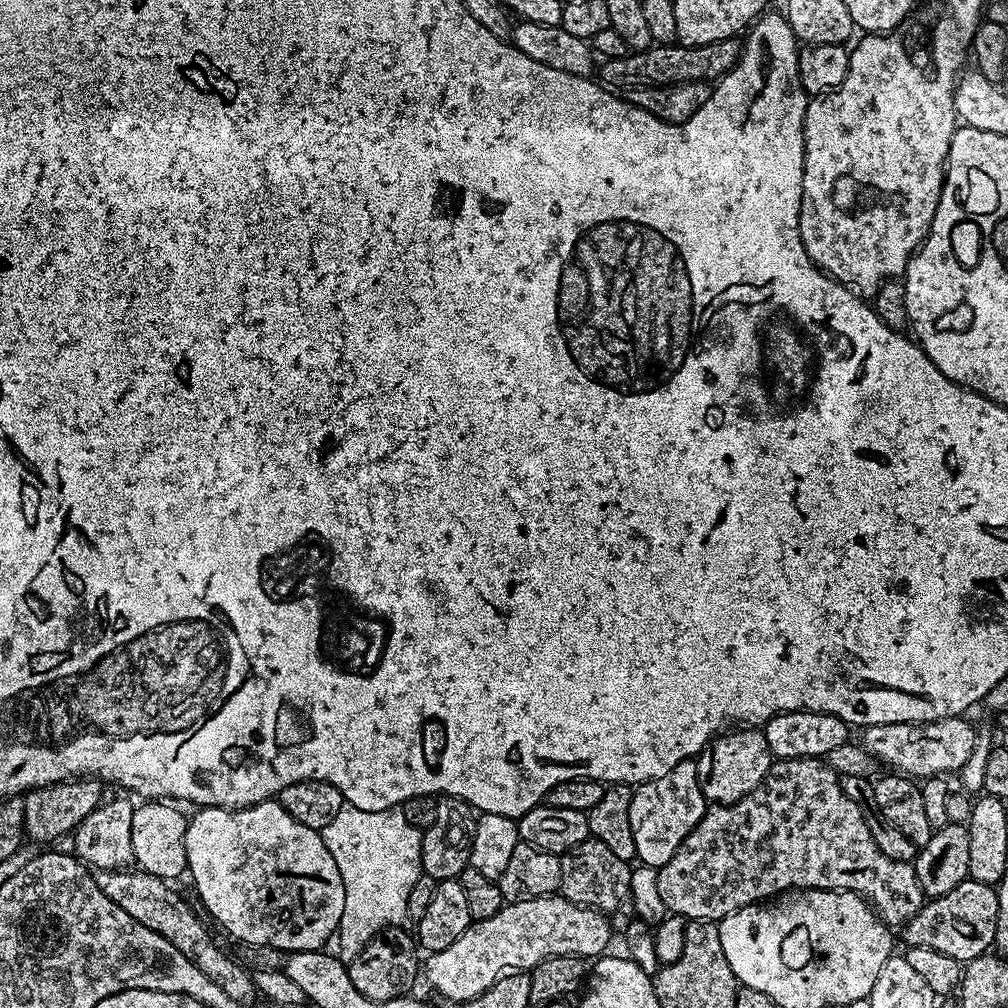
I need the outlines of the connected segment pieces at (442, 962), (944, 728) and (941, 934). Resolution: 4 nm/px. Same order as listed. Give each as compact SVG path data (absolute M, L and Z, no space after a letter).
M559 894L513 904L505 903L504 907L498 910L498 914L494 914L494 918L473 922L461 936L450 942L450 946L446 946L446 950L431 953L423 961L422 976L423 979L428 979L429 986L438 995L445 996L448 1000L457 1000L457 1002L473 1000L478 998L478 994L494 986L494 982L499 980L502 974L531 970L551 956L570 954L596 958L607 953L608 943L612 940L612 924L608 920L611 919L605 913L598 912L595 908L583 908L580 904L570 902Z
M947 716L945 720L925 724L875 724L863 729L862 747L883 767L885 764L888 767L886 769L895 770L905 777L927 778L944 776L948 772L955 773L964 765L966 758L970 758L978 735L977 729L972 729L971 722L964 719L968 718Z
M969 878L958 886L954 886L954 890L950 890L950 894L931 897L924 903L922 910L918 910L918 914L914 914L914 918L910 918L910 922L903 925L902 933L904 932L905 945L938 950L941 954L950 954L950 958L967 962L985 955L993 947L994 926L997 922L998 894L995 887Z

